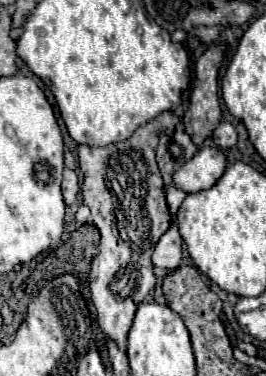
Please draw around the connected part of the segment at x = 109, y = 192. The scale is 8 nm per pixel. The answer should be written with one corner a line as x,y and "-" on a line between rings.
162,113
138,127
138,131
122,143
98,149
78,145
76,149
78,167
82,171
82,201
90,207
92,221
100,231
98,255
90,265
92,303
98,313
98,325
120,349
126,349
126,335
138,303
142,303
156,285
150,261
154,245
172,225
172,215
164,197
164,181
154,153
160,131
174,129
174,123
176,117
172,113

